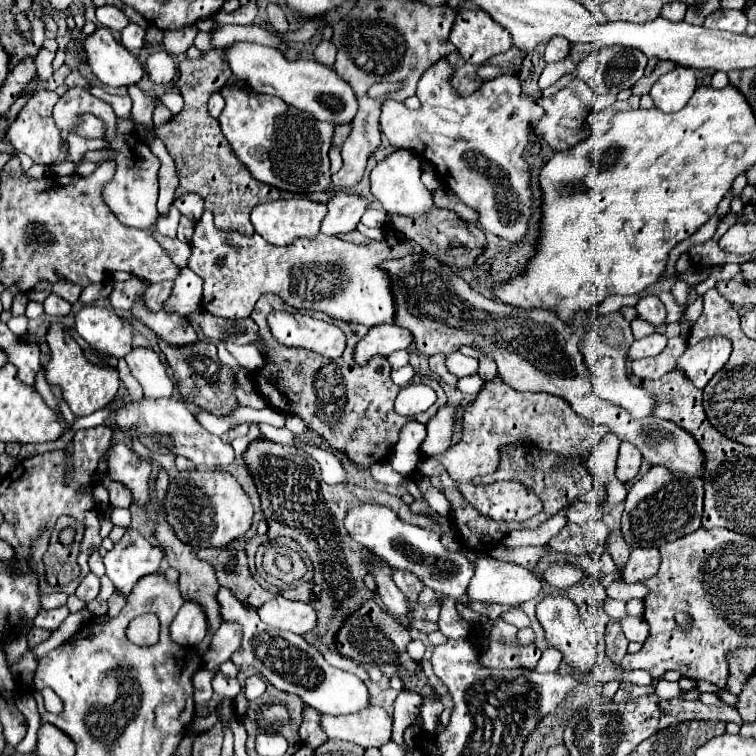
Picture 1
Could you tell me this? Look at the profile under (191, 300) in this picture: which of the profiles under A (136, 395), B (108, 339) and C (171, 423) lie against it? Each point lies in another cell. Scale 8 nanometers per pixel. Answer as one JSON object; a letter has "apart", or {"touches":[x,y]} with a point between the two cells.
{"A":"apart","B":"apart","C":"apart"}

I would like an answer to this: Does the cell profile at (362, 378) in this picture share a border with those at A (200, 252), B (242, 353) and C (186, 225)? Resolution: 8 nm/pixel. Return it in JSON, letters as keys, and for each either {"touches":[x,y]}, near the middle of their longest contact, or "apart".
{"A":{"touches":[266,293]},"B":{"touches":[257,368]},"C":"apart"}

